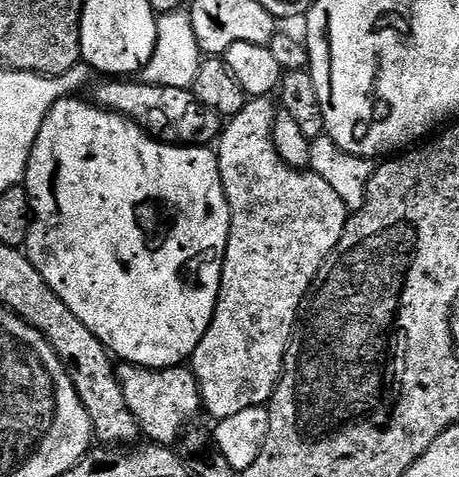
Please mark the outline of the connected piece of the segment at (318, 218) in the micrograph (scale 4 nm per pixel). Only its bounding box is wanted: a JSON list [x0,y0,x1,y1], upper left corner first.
[189,97,349,420]

